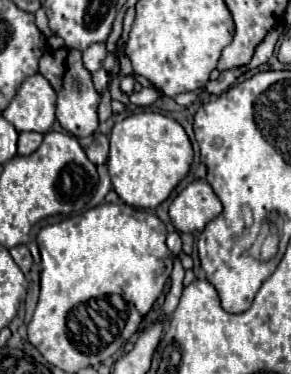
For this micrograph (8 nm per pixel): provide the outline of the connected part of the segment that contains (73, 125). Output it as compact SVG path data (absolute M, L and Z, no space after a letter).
M60 47L54 51L46 51L40 59L38 73L46 77L46 81L52 85L52 89L58 95L56 101L56 119L60 125L72 133L74 137L82 139L86 135L94 135L98 131L98 105L100 105L100 93L96 91L92 83L92 73L82 63L82 53L78 49Z

